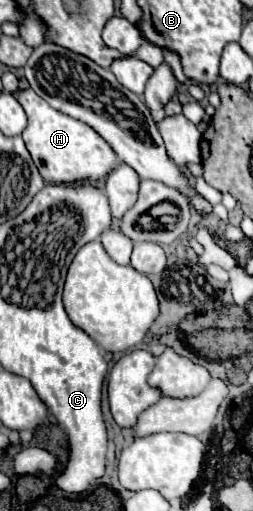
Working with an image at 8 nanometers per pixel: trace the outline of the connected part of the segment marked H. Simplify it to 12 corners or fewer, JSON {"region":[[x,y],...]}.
{"region":[[19,91],[45,183],[101,181],[117,153],[89,125]]}

